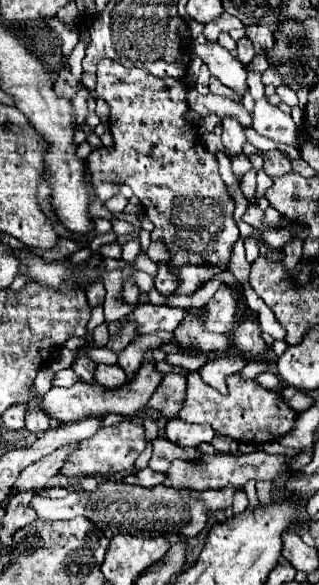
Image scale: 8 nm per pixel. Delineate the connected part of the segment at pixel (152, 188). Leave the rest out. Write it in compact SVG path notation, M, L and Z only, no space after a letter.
M101 60L97 64L95 92L111 108L109 130L113 134L113 146L97 148L87 158L97 198L105 204L117 194L117 188L121 184L127 184L141 200L147 218L155 224L151 240L163 240L167 244L171 254L171 268L177 268L181 264L209 264L225 268L229 264L233 244L239 240L239 230L233 220L235 204L229 198L227 186L219 176L217 158L203 148L197 129L186 127L179 131L179 112L189 112L185 82L173 78L155 78L153 74L139 68L125 68L113 60Z

